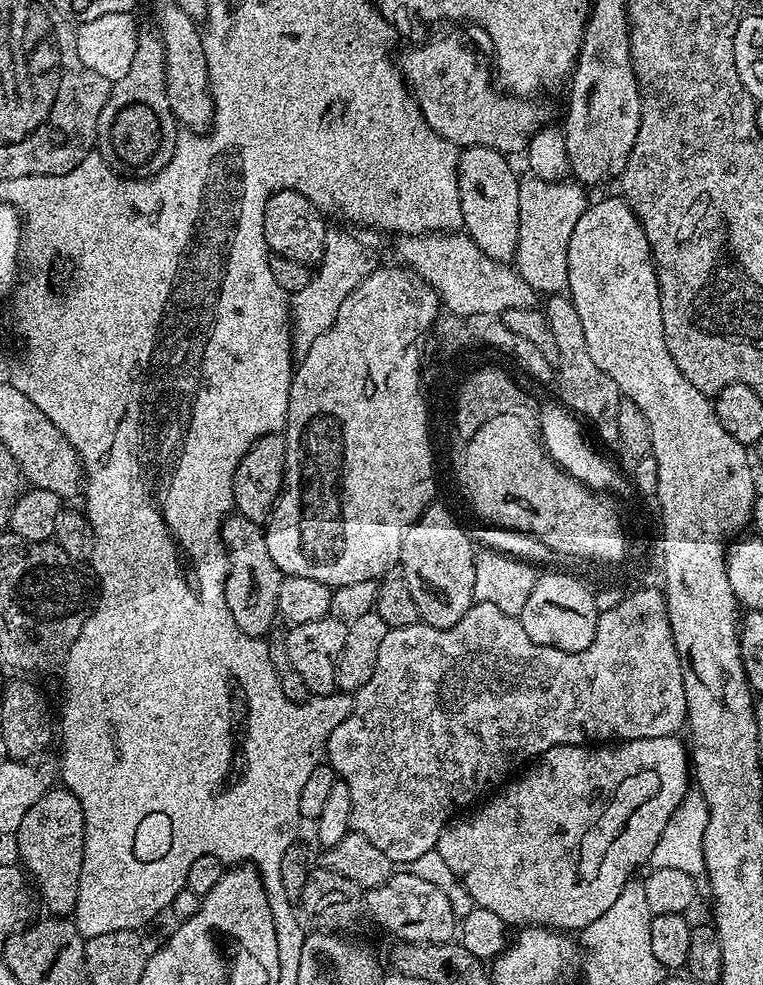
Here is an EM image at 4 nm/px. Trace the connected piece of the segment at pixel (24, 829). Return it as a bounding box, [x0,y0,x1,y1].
[14,786,84,918]

